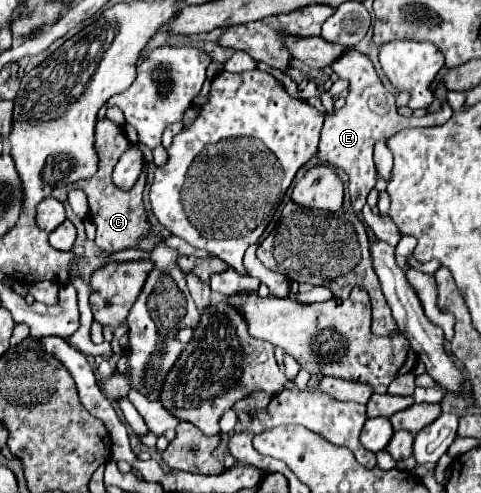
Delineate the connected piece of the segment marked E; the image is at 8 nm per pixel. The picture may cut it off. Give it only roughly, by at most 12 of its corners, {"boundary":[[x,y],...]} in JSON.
{"boundary":[[346,49],[332,71],[346,105],[326,115],[318,159],[348,175],[356,213],[376,185],[374,145],[452,109],[402,117],[372,61]]}

